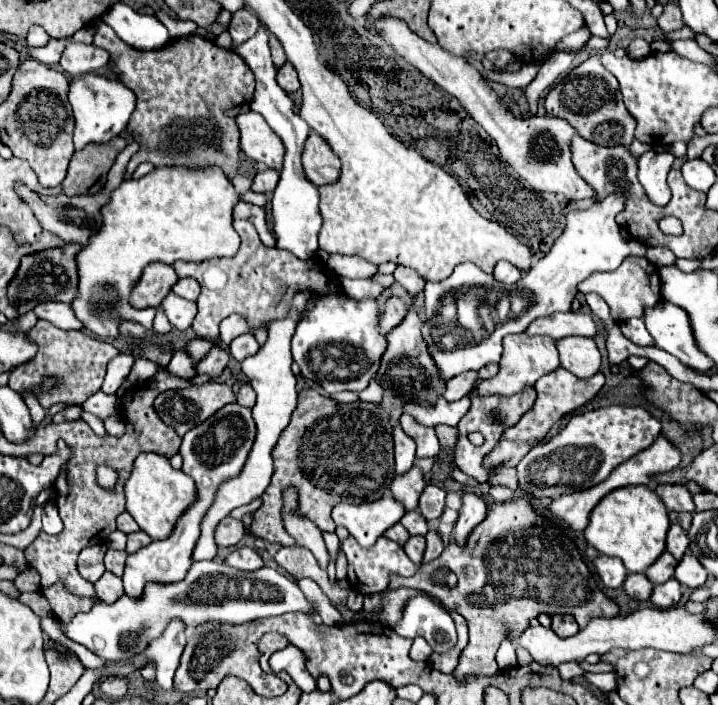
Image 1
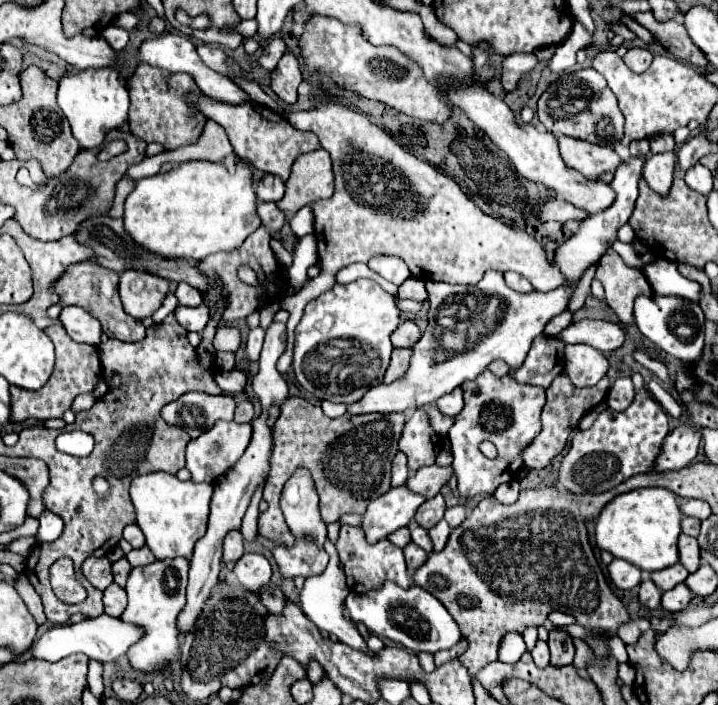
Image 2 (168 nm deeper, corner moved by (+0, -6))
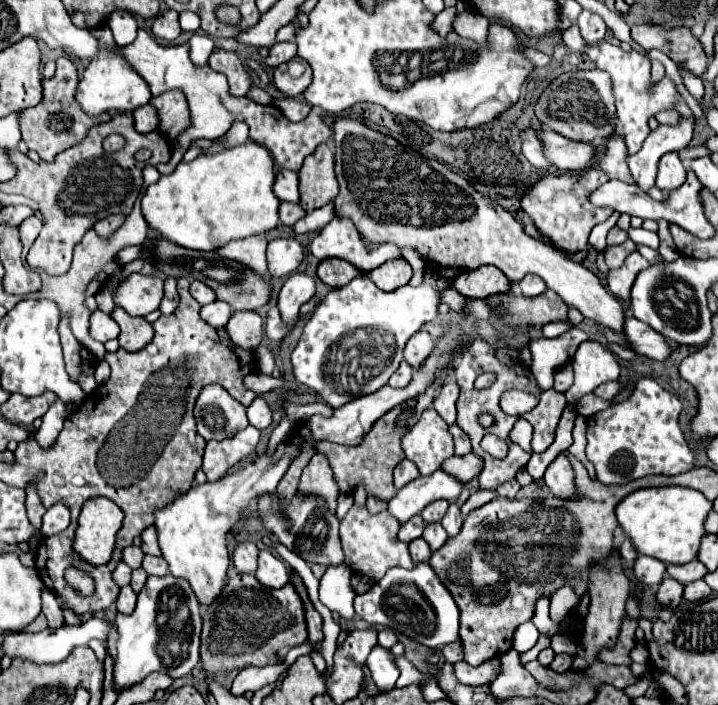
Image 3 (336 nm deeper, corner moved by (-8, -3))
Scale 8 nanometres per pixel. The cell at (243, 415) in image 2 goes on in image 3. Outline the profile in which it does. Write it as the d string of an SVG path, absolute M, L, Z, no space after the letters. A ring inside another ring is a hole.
M256 397L246 411L248 411L250 425L254 425L256 429L266 429L272 423L272 411L262 397Z

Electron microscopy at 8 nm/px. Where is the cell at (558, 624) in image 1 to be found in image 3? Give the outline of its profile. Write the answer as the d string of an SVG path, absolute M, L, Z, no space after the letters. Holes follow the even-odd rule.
M556 655L554 661L550 663L550 669L556 673L566 673L570 669L570 663L572 663L570 655Z

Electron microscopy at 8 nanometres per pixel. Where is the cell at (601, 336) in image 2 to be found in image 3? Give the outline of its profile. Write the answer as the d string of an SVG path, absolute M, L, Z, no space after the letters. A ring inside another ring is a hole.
M636 317L626 319L624 335L630 341L630 345L636 349L636 353L640 355L646 355L656 361L666 361L670 357L668 341L660 333L656 333L652 327L638 321Z

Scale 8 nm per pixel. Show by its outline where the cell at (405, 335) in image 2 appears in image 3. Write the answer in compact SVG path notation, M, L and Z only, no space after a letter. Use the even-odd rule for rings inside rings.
M418 331L404 347L404 361L412 369L420 369L428 355L434 351L434 341L426 331Z

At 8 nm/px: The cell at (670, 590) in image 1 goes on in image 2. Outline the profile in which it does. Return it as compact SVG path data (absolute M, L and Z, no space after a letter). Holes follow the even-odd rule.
M680 584L680 586L674 586L672 590L662 594L660 606L668 612L680 612L688 606L690 600L692 600L692 592L686 588L686 584Z

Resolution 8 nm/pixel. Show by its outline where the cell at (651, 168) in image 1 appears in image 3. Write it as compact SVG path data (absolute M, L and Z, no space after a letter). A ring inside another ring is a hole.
M678 153L664 155L664 159L660 159L656 187L660 191L672 191L672 189L680 187L684 181L686 181L686 169L684 169Z

